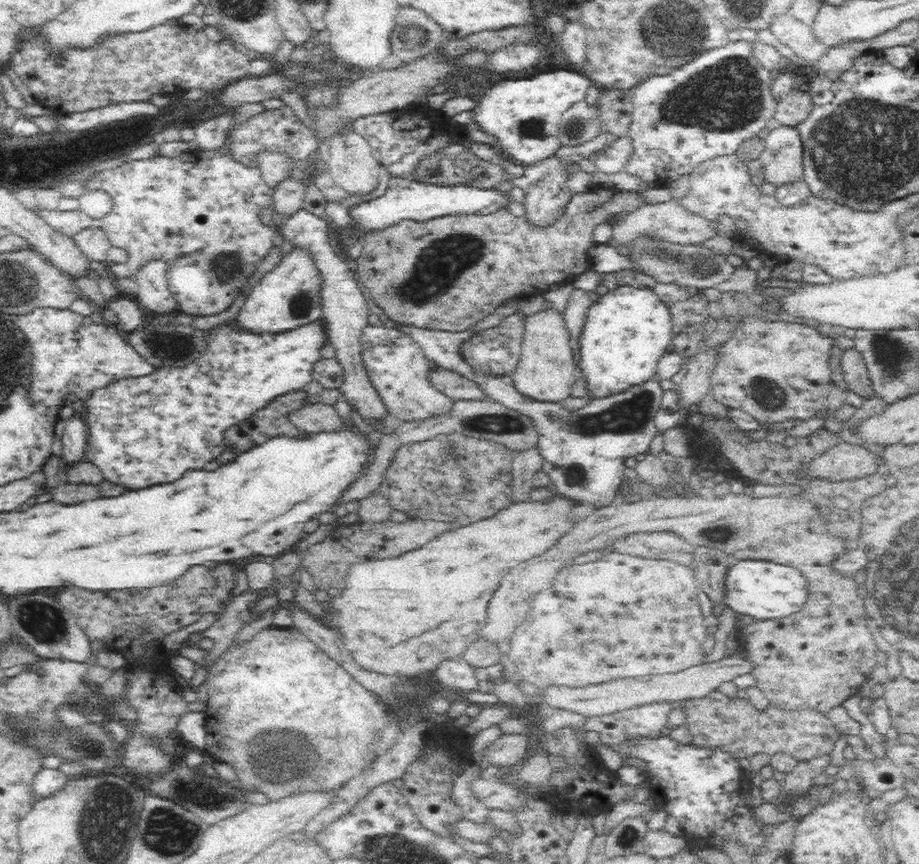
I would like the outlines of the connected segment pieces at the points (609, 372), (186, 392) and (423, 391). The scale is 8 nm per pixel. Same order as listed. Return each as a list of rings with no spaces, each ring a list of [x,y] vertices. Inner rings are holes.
[[[618,286],[616,290],[601,290],[594,296],[594,304],[588,308],[586,322],[578,342],[578,372],[586,380],[588,397],[594,399],[608,399],[615,395],[642,387],[650,380],[659,380],[657,364],[660,357],[672,348],[671,334],[673,322],[667,306],[658,298],[658,295],[648,288],[634,288],[632,286]]]
[[[321,320],[316,323],[307,324],[306,326],[297,328],[296,330],[285,332],[283,335],[253,335],[251,332],[238,331],[232,327],[232,321],[223,323],[210,330],[211,336],[208,340],[208,350],[198,356],[192,364],[185,365],[184,368],[156,368],[152,376],[140,376],[136,378],[124,377],[124,380],[116,380],[104,388],[94,390],[88,400],[86,400],[86,424],[88,424],[88,448],[84,458],[86,461],[92,462],[94,466],[98,466],[98,470],[104,474],[108,482],[126,488],[126,490],[142,490],[142,488],[150,488],[156,484],[168,484],[178,480],[186,470],[190,468],[204,468],[206,462],[214,460],[220,456],[220,450],[226,446],[224,444],[224,434],[234,428],[240,426],[245,420],[254,418],[256,412],[264,411],[268,406],[273,404],[276,396],[288,394],[288,392],[296,392],[302,390],[312,381],[313,364],[321,357],[320,348],[326,346],[325,332],[321,326]]]
[[[368,325],[362,332],[360,340],[362,360],[370,381],[378,395],[382,397],[387,410],[400,418],[404,416],[410,418],[416,414],[416,406],[418,406],[418,418],[430,418],[448,412],[452,408],[454,400],[432,387],[428,380],[428,374],[431,373],[429,360],[420,345],[408,333],[383,325]]]

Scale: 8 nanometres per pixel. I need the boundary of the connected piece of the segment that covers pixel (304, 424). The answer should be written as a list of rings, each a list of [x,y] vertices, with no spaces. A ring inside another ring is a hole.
[[[306,402],[302,408],[289,412],[286,421],[304,434],[335,431],[344,424],[334,407],[326,402],[316,404]]]

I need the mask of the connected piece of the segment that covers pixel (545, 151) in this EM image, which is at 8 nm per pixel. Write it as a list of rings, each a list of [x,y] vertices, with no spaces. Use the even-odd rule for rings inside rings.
[[[546,70],[536,76],[525,77],[524,80],[500,80],[498,84],[486,87],[485,95],[479,100],[480,104],[472,110],[472,118],[484,130],[484,134],[496,140],[494,148],[497,148],[503,157],[516,165],[534,165],[560,150],[559,127],[563,115],[570,106],[585,100],[591,84],[592,81],[579,70]]]

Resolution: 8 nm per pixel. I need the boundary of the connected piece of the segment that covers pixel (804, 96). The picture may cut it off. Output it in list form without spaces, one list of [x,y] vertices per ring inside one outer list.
[[[792,90],[788,95],[779,97],[775,119],[780,125],[797,128],[810,117],[812,109],[808,90]]]

